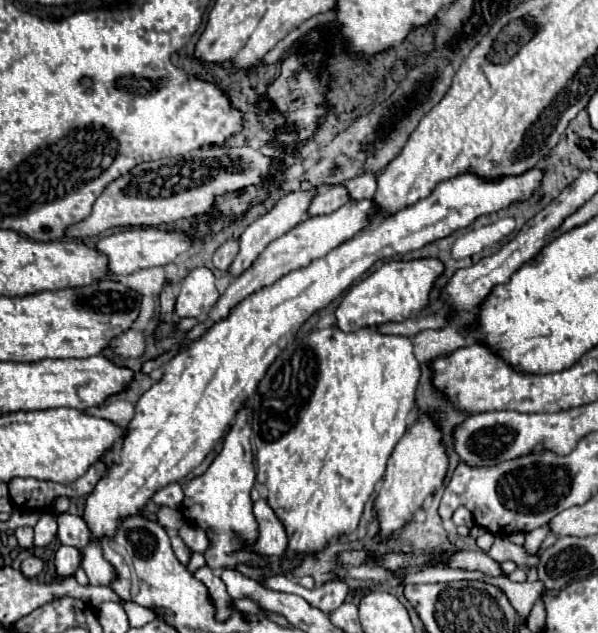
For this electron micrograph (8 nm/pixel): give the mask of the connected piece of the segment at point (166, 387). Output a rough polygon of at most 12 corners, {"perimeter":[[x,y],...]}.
{"perimeter":[[541,169],[473,173],[249,295],[163,365],[93,539],[187,477],[317,309],[375,261],[527,199]]}

